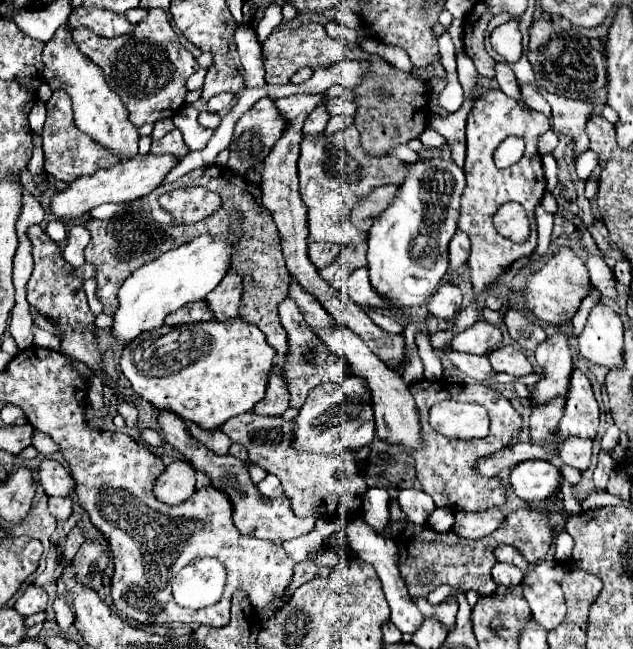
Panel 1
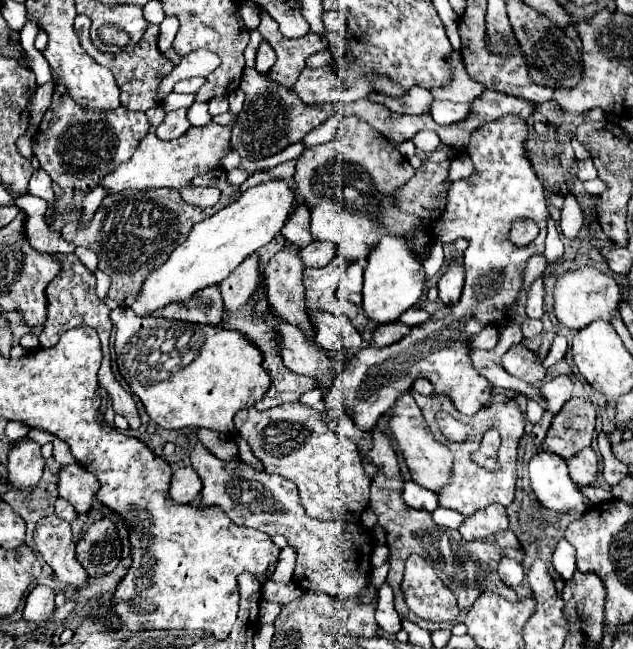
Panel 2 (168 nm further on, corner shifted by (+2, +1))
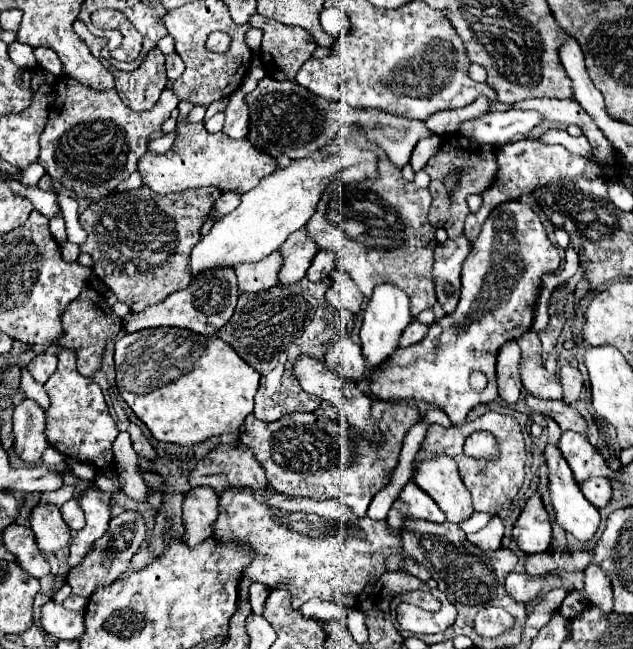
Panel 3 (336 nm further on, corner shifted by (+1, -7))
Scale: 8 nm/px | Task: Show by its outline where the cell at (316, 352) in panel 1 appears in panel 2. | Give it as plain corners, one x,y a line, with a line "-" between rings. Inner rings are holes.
286,244
266,266
266,294
268,302
278,316
298,326
304,334
312,336
308,314
304,312
304,286
302,286
304,264
300,260
300,248

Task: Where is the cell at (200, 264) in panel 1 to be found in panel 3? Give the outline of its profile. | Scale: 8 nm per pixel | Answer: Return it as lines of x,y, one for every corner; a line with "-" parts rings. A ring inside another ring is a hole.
351,144
341,146
339,154
331,158
303,158
295,160
291,166
269,174
263,178
253,190
243,194
241,204
217,220
211,230
195,244
189,254
189,272
191,278
217,268
235,268
239,264
251,264
263,260
271,252
275,252
291,232
303,228
303,224
315,212
315,204
323,188
331,180
339,182
355,182
365,180
367,176
375,176
375,154
355,148

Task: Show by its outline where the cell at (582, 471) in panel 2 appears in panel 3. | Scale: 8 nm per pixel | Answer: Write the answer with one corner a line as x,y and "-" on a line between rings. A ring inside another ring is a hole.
599,476
599,478
587,478
581,484
581,492
597,508
605,508
609,504
611,496
613,496
611,482
607,478
603,478
603,476

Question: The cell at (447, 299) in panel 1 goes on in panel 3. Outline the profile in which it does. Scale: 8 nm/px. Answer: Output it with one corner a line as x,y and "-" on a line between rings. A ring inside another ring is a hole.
459,236
459,240
447,240
445,244
435,248
435,266
433,266
433,282
441,308
451,314
459,304
461,290
461,264
469,254
469,240

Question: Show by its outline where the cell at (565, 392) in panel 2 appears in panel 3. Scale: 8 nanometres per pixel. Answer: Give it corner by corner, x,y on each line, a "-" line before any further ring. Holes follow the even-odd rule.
563,366
559,372
561,386
563,386
563,402
565,404
575,404
579,400
581,388
583,388
583,376
577,368
573,366

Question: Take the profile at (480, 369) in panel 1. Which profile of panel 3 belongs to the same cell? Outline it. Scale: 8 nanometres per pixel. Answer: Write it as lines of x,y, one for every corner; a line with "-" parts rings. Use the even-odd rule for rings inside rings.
525,394
525,404
537,414
553,418
561,426
561,430
573,430
573,432
587,434
587,424
583,416
577,412
577,408
569,404
563,404
559,400
539,400
531,394

